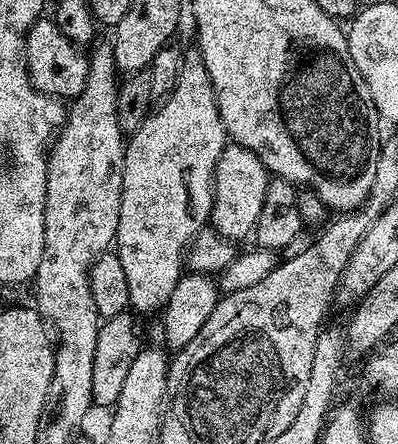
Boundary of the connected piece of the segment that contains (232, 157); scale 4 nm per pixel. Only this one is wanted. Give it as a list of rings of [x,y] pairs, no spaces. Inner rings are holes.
[[[228,144],[224,146],[215,165],[215,195],[211,205],[210,225],[221,236],[232,240],[252,237],[257,216],[261,216],[261,204],[265,204],[265,188],[269,172],[265,164],[249,148]]]

